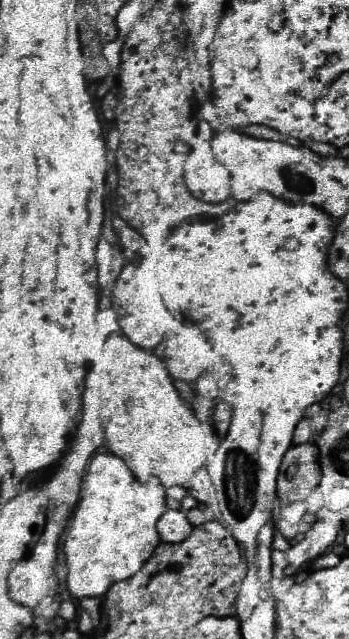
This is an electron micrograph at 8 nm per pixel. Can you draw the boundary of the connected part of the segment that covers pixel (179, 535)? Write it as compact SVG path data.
M167 509L161 519L157 521L157 533L159 539L165 543L179 543L185 541L191 535L191 523L187 521L187 513L185 511L175 511L175 509Z

